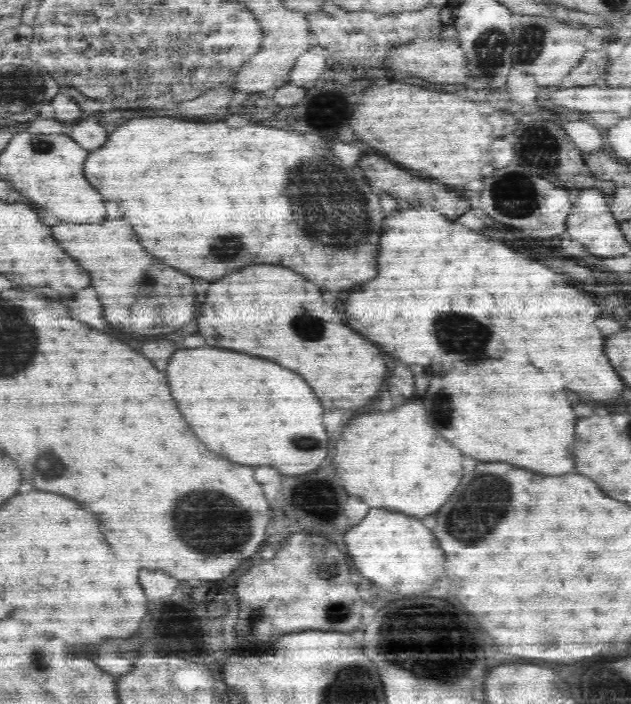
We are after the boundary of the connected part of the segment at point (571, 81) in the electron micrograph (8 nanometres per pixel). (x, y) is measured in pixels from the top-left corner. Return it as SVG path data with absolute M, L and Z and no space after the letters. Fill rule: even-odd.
M586 50L578 62L578 66L573 66L570 74L562 80L562 88L568 86L588 86L592 82L601 82L605 73L605 68L609 64L608 54L604 52L590 52ZM600 78L600 80L598 80Z

